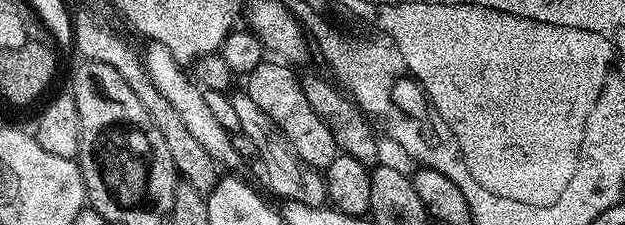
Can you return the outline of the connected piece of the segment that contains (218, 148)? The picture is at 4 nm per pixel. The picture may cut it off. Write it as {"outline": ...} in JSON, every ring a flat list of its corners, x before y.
{"outline":[[152,44,148,53,145,53,145,64,147,74,153,79,153,83,157,87,157,91,161,91,161,95,165,95,165,99,169,99,169,103,173,103,173,107,177,111,181,111,181,119,185,122,185,127,193,135,193,139,197,139,197,143,201,143,201,147,205,147,205,151,210,157,214,157,220,166,228,165,228,170,235,171,241,158,237,151,233,149,230,143,231,135,227,134,225,127,221,127,221,123,217,123,217,118,209,111,209,107,205,104,205,95,203,90,190,76,185,74,184,66,178,65,173,59,173,55,169,55,169,51,165,51,165,47]]}

